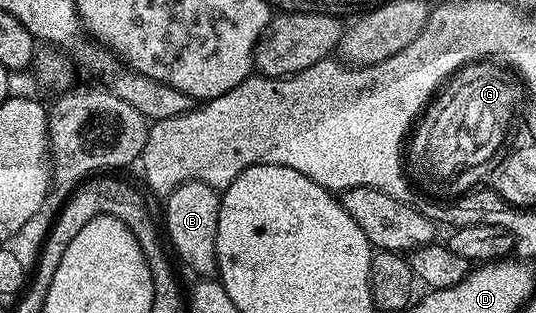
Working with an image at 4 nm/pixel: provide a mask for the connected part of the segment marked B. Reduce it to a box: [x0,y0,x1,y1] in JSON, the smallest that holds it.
[164,180,221,278]

